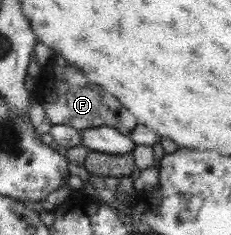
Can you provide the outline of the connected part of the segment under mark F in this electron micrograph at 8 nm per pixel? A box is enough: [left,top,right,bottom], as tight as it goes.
[34,53,137,136]

